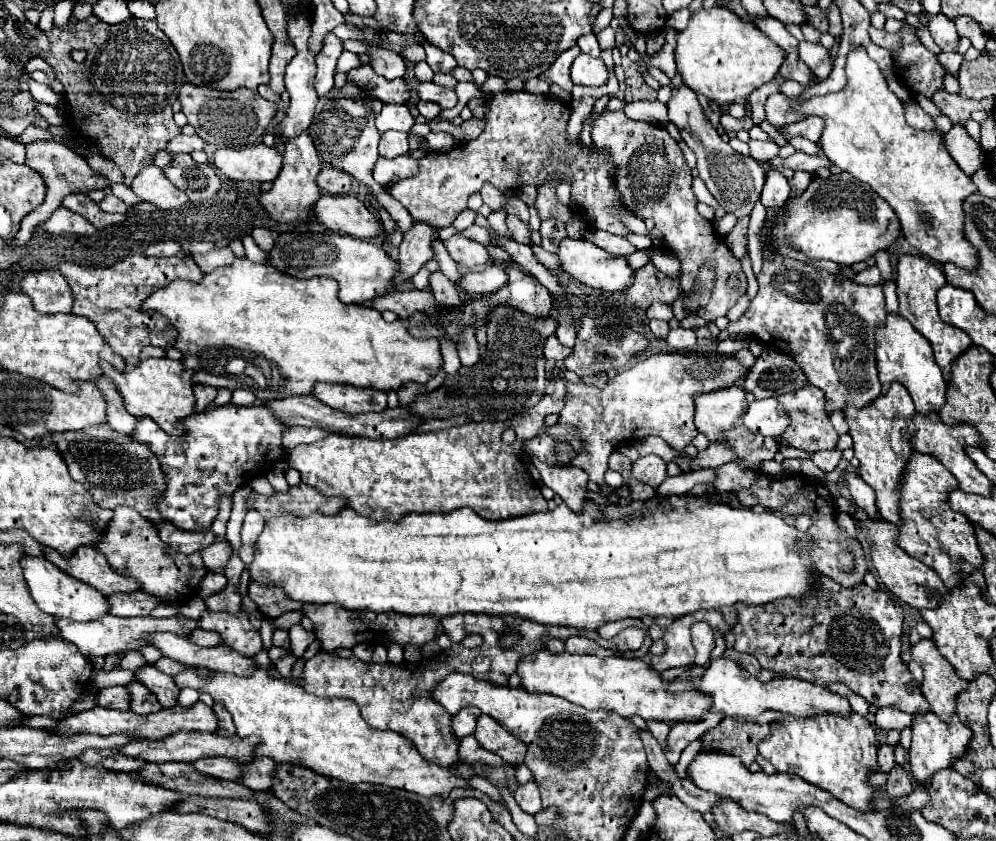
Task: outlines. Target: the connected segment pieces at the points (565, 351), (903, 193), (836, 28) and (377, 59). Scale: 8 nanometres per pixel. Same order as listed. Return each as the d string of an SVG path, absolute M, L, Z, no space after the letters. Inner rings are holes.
M552 335L552 339L548 339L548 343L546 343L546 347L544 347L544 357L546 357L546 359L562 361L562 359L566 359L566 357L570 357L570 355L572 355L572 349L570 349L570 347L564 347L564 345L556 339L556 335Z
M856 49L848 55L846 75L848 75L848 85L842 91L824 97L812 97L804 105L796 105L796 109L806 115L820 115L822 119L826 119L826 129L820 139L820 147L824 155L842 171L868 183L882 199L890 203L890 207L896 211L902 223L902 235L922 255L926 255L938 265L954 263L956 267L974 271L980 265L980 259L978 259L978 251L972 247L972 243L968 243L964 235L962 203L968 195L976 193L978 189L948 153L942 139L944 133L918 131L906 123L902 101L888 89L884 75L876 67L876 63L866 55L864 49Z
M832 2L829 9L826 11L828 17L829 30L828 32L834 37L842 37L843 26L838 7Z
M372 47L372 51L368 53L372 57L372 67L376 73L380 73L382 77L388 77L388 79L396 79L396 77L404 77L406 73L406 61L390 51L390 49L384 49L384 47Z

